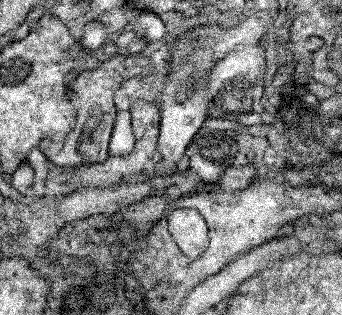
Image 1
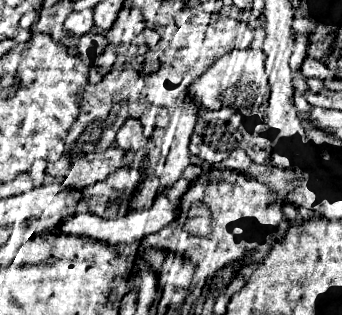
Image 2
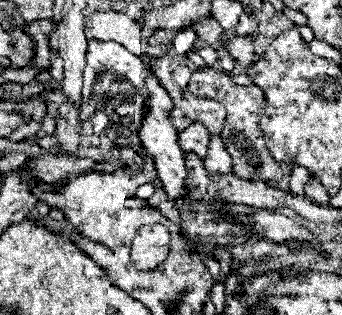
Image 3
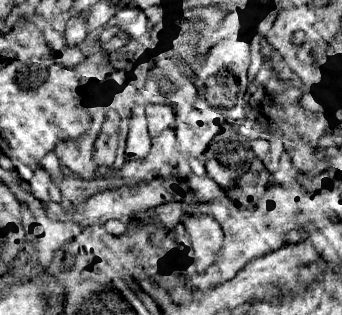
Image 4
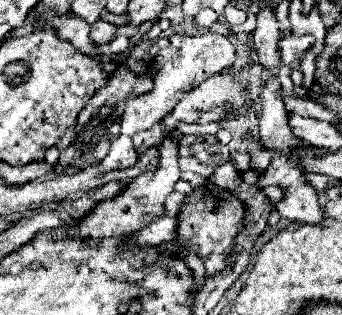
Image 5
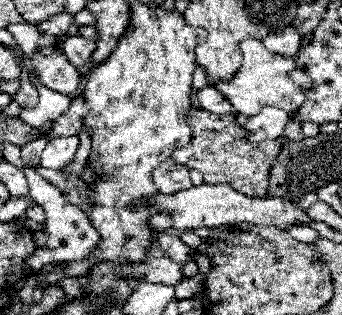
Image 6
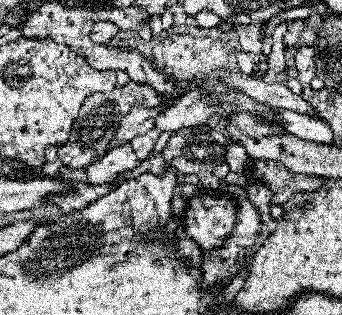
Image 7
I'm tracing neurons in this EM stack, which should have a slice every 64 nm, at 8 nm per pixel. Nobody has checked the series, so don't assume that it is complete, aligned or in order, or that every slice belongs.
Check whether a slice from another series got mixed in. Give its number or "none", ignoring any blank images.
6

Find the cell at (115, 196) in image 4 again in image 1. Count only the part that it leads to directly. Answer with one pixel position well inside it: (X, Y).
(84, 202)

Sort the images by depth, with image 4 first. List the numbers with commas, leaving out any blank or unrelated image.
4, 1, 3, 2, 5, 7

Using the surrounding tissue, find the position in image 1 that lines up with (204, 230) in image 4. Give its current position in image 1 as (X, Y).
(188, 225)

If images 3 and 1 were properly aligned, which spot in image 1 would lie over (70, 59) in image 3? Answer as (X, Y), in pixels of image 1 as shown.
(273, 74)

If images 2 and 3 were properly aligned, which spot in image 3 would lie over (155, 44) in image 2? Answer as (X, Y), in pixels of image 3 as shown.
(175, 46)

